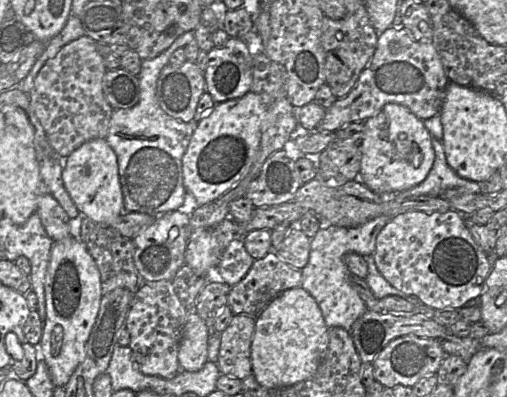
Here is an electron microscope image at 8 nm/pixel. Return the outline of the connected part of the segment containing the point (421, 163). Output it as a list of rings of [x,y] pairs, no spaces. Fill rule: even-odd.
[[[388,103],[379,114],[365,120],[364,125],[358,179],[366,187],[377,194],[395,194],[418,185],[427,177],[435,153],[423,120],[402,105]]]

